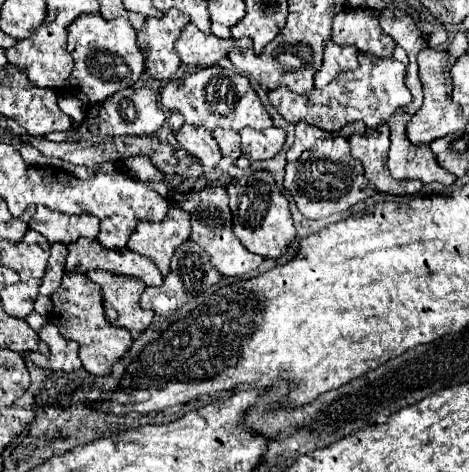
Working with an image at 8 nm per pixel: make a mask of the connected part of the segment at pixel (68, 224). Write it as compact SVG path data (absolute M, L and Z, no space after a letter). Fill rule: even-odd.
M38 206L28 226L40 232L50 244L56 244L56 242L70 244L80 236L96 238L100 230L100 221L97 217L88 216L88 214L68 216L68 214L50 210L46 206Z

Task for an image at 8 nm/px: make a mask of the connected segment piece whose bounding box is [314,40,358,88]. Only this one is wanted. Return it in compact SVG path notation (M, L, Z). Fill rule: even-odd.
M328 40L324 48L324 62L314 74L314 86L324 88L330 80L336 78L336 72L356 68L356 52L356 46L338 46L332 40Z

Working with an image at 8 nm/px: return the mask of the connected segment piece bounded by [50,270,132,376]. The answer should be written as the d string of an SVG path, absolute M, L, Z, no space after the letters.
M66 270L60 288L50 296L52 300L52 312L50 320L60 328L60 334L68 340L76 340L80 344L80 360L82 366L94 374L94 376L104 376L110 372L110 366L120 360L120 356L130 348L132 336L126 328L112 326L104 318L104 308L102 308L102 296L100 290L80 272L70 272Z

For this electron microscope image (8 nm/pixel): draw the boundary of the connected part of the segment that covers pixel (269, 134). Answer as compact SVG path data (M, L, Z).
M244 128L240 130L242 136L242 148L244 156L248 160L268 160L274 158L286 140L286 130L284 128L268 128L268 130L254 130L254 128Z

